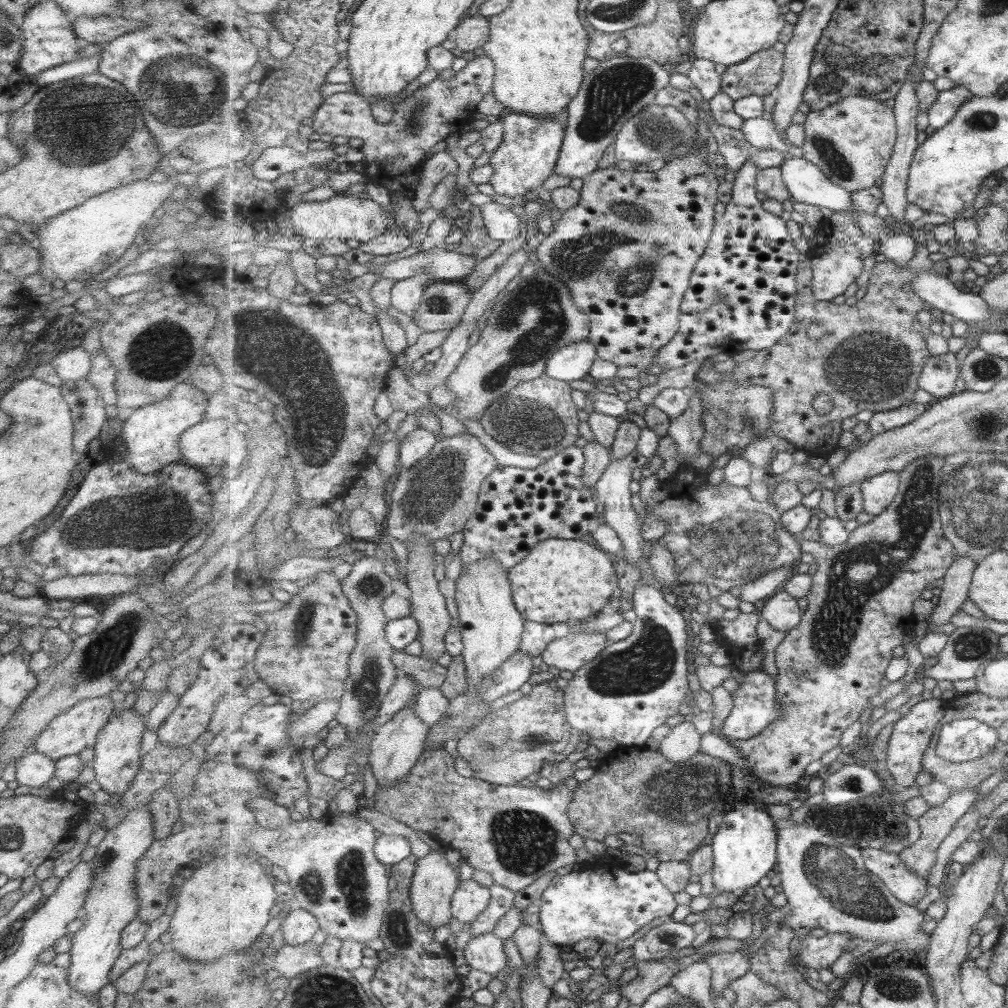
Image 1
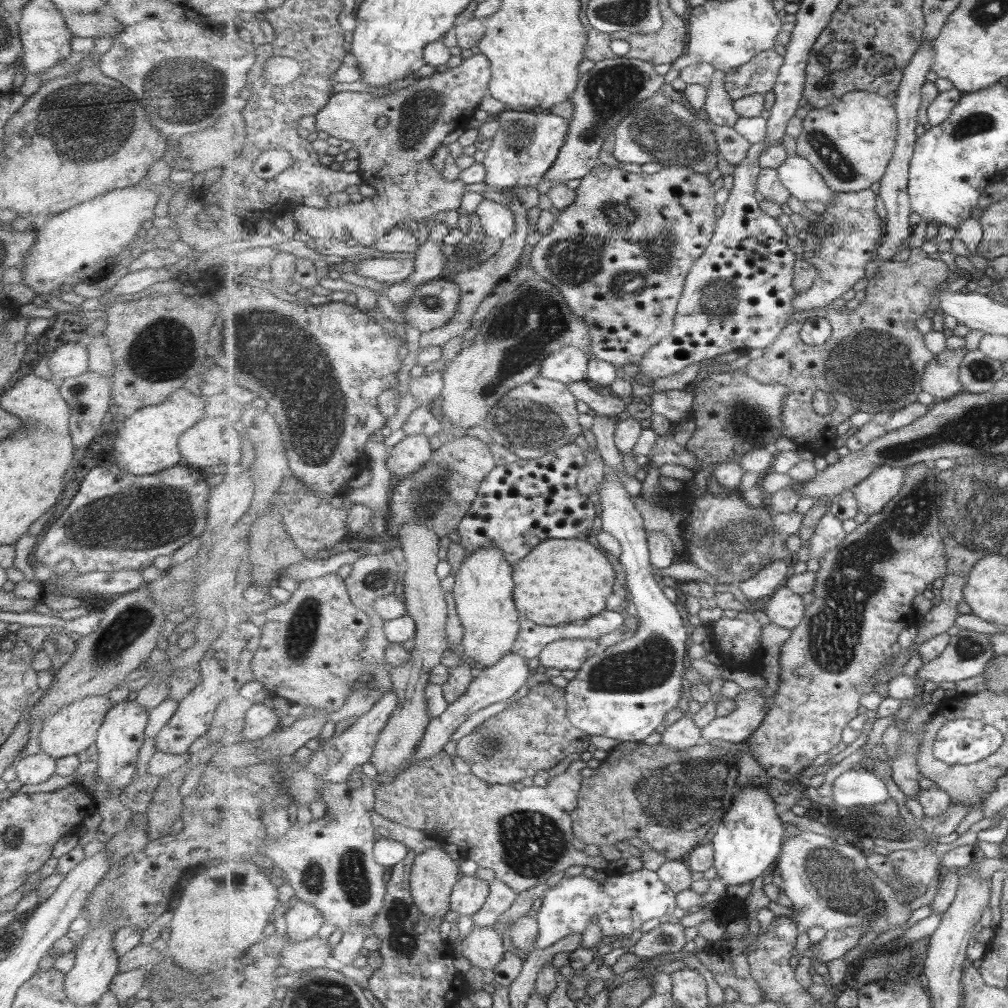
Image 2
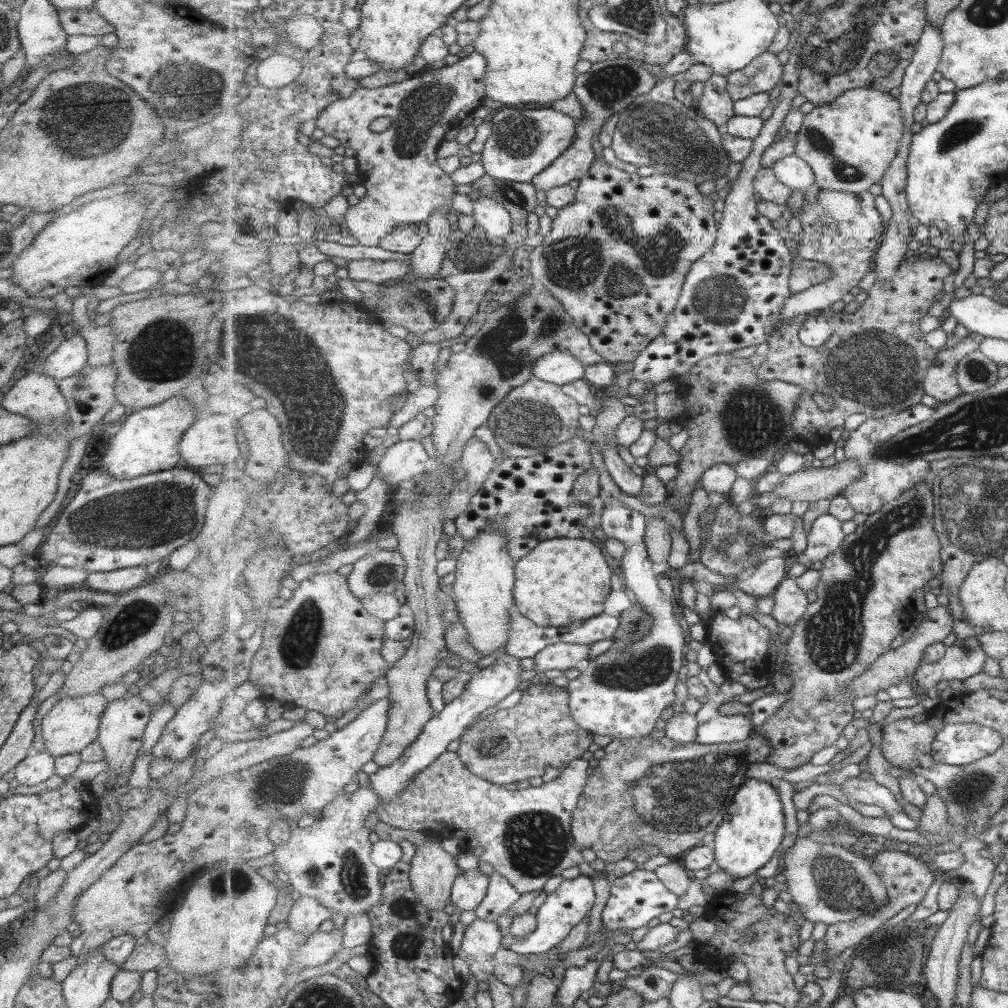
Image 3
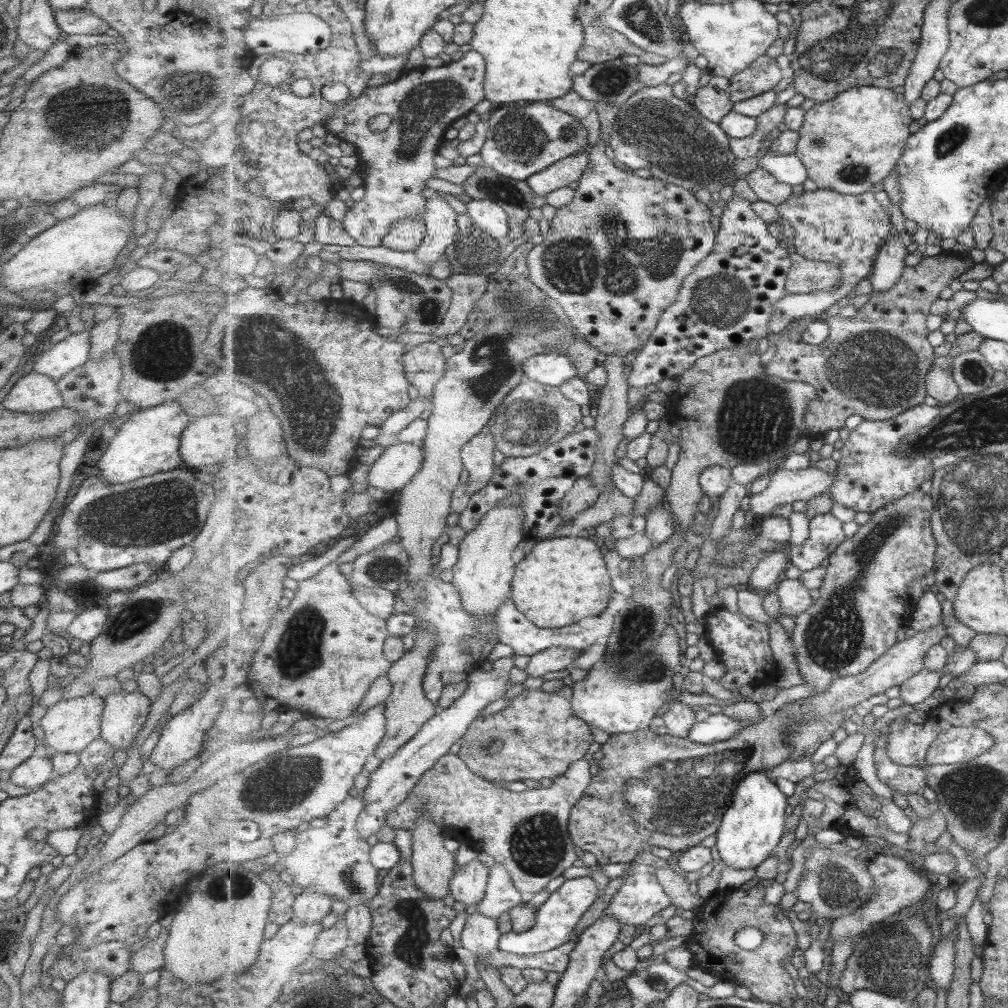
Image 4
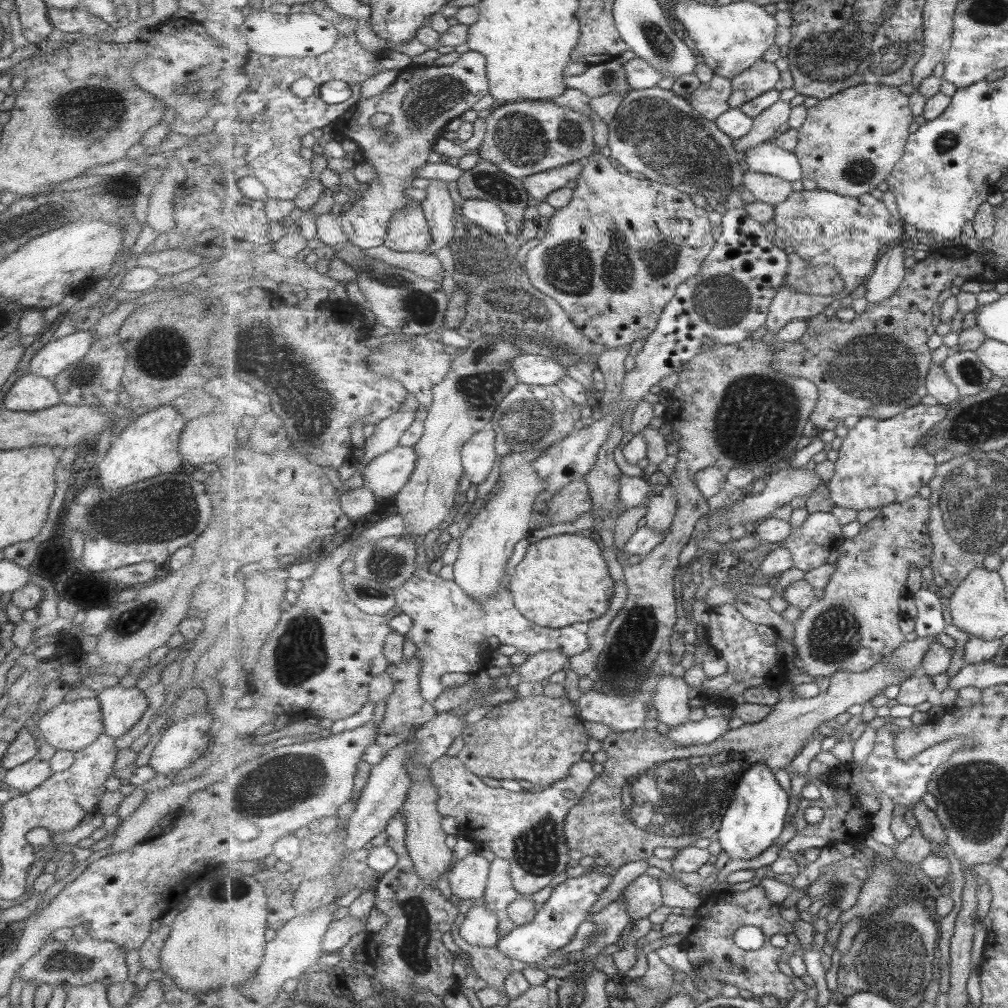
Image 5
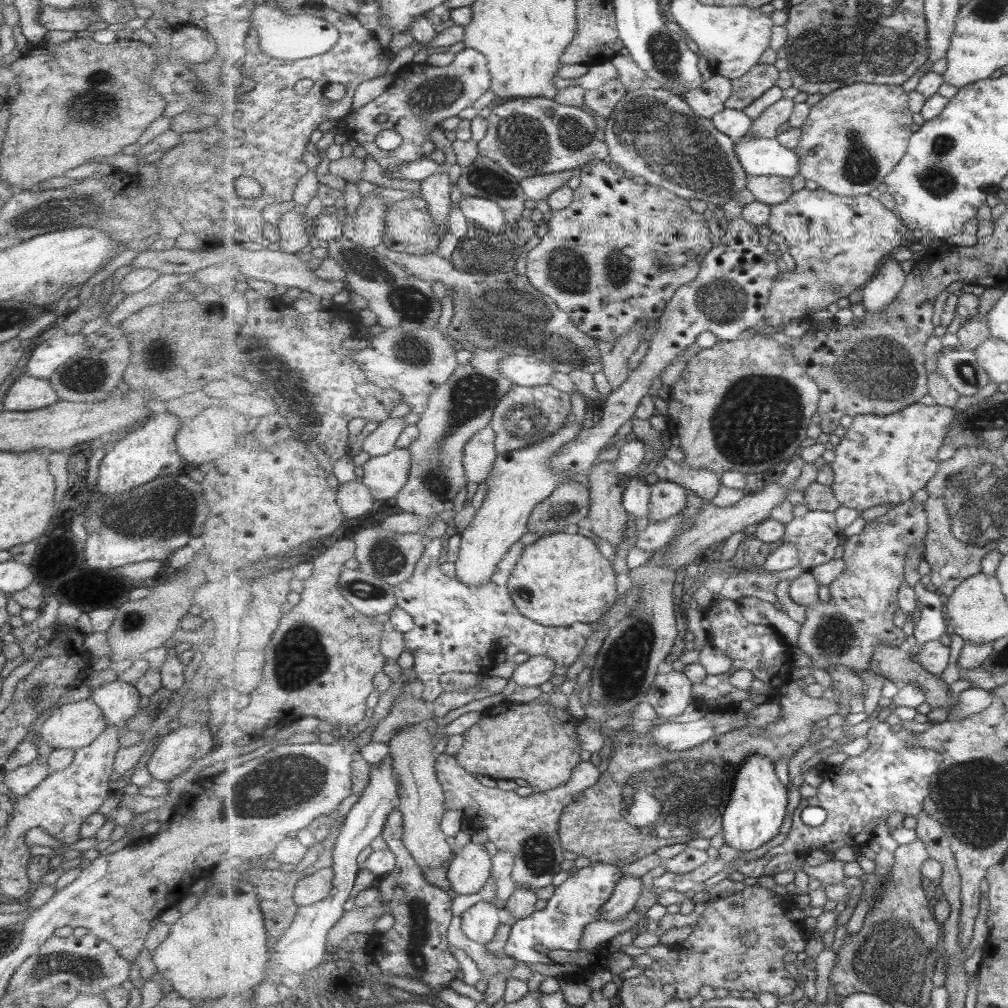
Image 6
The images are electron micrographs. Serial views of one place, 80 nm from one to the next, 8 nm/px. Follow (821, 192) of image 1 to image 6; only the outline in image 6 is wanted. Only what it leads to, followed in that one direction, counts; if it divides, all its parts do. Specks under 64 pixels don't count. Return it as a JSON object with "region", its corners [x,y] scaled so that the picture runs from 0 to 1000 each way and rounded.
{"region":[[[738,136],[730,140],[730,151],[743,175],[787,177],[794,171],[793,154],[775,145],[771,136]]]}

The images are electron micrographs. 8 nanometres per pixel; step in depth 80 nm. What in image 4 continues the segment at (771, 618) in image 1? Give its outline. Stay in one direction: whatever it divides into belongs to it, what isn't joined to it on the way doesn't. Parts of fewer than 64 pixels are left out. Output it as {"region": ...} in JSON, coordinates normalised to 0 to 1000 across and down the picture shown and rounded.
{"region":[[[778,574],[768,585],[774,594],[775,610],[787,611],[790,613],[793,609],[801,607],[811,596],[805,591],[805,585],[797,581],[794,574]]]}

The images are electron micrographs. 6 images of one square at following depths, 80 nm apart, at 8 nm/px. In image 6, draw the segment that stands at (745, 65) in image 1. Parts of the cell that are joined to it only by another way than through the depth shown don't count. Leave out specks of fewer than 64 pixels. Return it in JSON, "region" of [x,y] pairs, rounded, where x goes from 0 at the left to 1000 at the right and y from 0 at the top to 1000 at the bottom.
{"region":[[[750,64],[735,78],[727,78],[727,94],[720,101],[720,108],[739,110],[759,91],[767,88],[773,79],[773,69],[767,64]]]}

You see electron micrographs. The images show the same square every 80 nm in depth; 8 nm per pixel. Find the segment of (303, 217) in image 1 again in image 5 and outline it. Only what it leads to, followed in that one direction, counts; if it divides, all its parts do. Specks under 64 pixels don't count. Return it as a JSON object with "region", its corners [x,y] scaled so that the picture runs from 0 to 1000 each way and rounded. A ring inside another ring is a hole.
{"region":[[[465,50],[457,54],[448,64],[404,65],[396,71],[393,80],[384,89],[372,96],[356,99],[330,123],[336,133],[354,142],[361,158],[372,167],[375,174],[348,207],[336,216],[340,231],[346,239],[366,248],[381,242],[392,210],[404,208],[412,202],[400,190],[415,176],[415,169],[424,160],[433,157],[432,141],[437,139],[436,134],[442,130],[447,119],[456,117],[463,109],[468,109],[483,94],[486,94],[483,58],[476,52]],[[376,112],[387,114],[389,119],[378,127],[371,127],[368,125],[368,117]],[[382,133],[394,135],[392,144],[380,142]]]}

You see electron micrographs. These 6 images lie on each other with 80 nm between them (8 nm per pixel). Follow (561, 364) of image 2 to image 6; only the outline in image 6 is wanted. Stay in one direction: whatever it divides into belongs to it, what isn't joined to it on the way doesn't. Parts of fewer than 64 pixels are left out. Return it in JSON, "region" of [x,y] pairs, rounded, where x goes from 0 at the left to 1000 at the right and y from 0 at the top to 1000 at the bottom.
{"region":[[[503,353],[497,358],[497,372],[510,382],[532,384],[543,382],[551,366],[532,353]]]}

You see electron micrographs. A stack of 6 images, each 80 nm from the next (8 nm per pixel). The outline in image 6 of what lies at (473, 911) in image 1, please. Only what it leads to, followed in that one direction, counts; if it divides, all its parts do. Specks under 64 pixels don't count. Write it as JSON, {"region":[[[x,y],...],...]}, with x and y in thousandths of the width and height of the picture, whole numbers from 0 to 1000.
{"region":[[[466,835],[452,844],[444,859],[443,871],[455,887],[471,887],[487,871],[489,860],[488,849],[480,837]]]}

